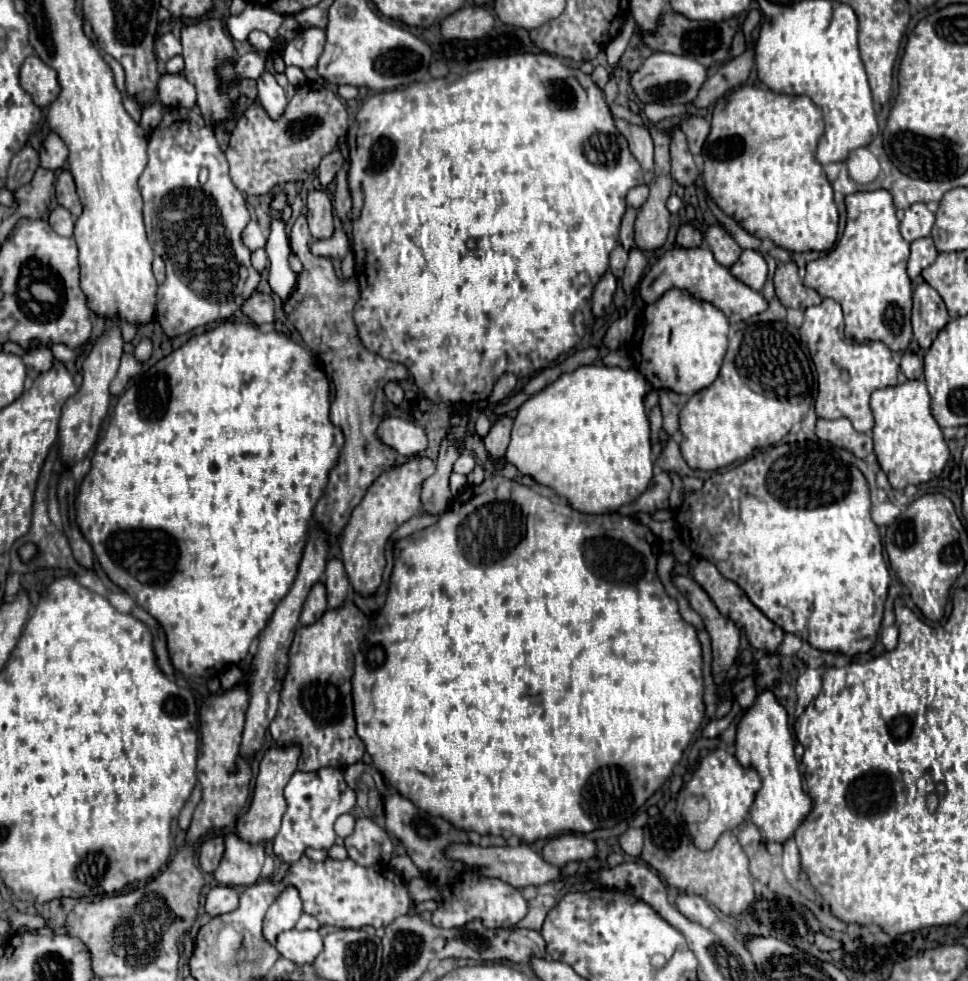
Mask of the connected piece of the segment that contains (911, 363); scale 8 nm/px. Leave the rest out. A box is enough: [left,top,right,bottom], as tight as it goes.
[900,352,923,379]

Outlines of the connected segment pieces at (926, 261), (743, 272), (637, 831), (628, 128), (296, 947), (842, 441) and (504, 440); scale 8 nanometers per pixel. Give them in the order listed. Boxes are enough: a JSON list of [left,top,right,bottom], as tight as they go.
[[907,238,939,278],[729,250,767,292],[621,828,643,858],[615,120,653,184],[275,930,323,964],[817,418,873,458],[485,416,513,462]]

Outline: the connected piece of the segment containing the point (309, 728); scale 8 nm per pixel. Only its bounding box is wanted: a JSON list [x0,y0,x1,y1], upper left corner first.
[271,602,369,772]

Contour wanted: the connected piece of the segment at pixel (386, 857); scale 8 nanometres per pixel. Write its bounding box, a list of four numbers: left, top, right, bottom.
[345,818,395,866]

